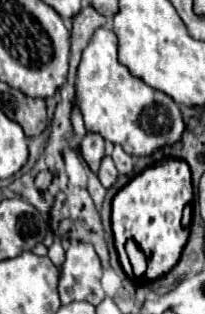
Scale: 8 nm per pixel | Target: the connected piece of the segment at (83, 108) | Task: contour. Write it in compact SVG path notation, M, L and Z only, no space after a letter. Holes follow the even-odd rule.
M99 27L89 45L83 51L77 81L75 83L75 95L79 111L85 119L85 127L89 133L101 135L109 143L121 145L129 155L137 157L151 157L153 153L161 151L167 145L175 145L181 141L185 133L185 123L181 117L179 107L171 97L165 93L147 87L143 81L135 79L127 67L123 67L117 59L117 35L111 29ZM149 107L167 107L167 119L169 119L169 131L163 133L147 133L141 127L141 113Z

